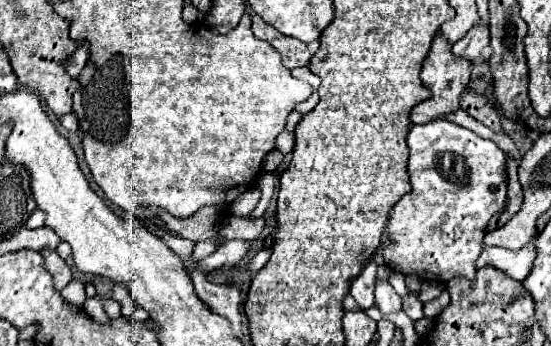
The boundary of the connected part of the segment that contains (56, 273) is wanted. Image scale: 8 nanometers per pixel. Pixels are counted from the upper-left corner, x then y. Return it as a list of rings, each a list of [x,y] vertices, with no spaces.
[[[41,249],[39,251],[43,261],[45,261],[45,269],[53,275],[53,283],[57,291],[63,291],[63,287],[71,281],[71,271],[67,267],[67,263],[57,255],[55,249]]]

